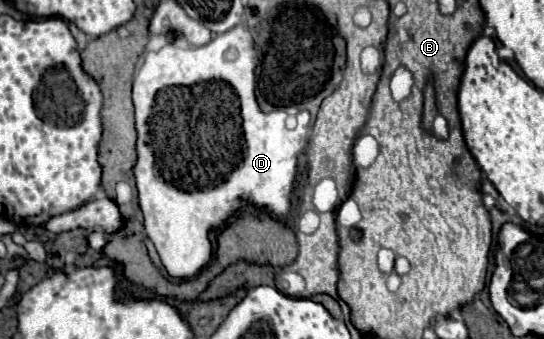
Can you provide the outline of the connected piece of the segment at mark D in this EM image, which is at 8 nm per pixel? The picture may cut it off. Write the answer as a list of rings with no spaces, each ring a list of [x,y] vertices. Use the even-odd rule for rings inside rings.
[[[236,25],[234,29],[216,35],[208,45],[198,47],[198,49],[180,49],[174,45],[166,45],[158,53],[146,53],[144,67],[138,69],[134,75],[134,89],[132,89],[132,99],[136,107],[136,129],[138,129],[138,141],[136,141],[136,151],[138,151],[138,161],[134,165],[134,175],[136,175],[136,185],[138,185],[138,195],[140,195],[140,209],[144,213],[144,227],[146,235],[152,239],[156,245],[156,251],[162,259],[162,265],[174,279],[188,279],[194,277],[212,257],[212,243],[210,243],[210,231],[218,229],[234,211],[238,211],[244,203],[252,203],[256,207],[268,209],[274,217],[284,217],[290,211],[290,193],[292,185],[296,179],[296,165],[298,165],[298,153],[304,151],[306,147],[306,135],[310,131],[310,113],[302,111],[298,115],[298,125],[296,129],[286,129],[286,113],[284,109],[276,109],[270,113],[262,113],[256,103],[256,69],[258,65],[258,51],[254,47],[254,39],[248,33],[246,27]]]

